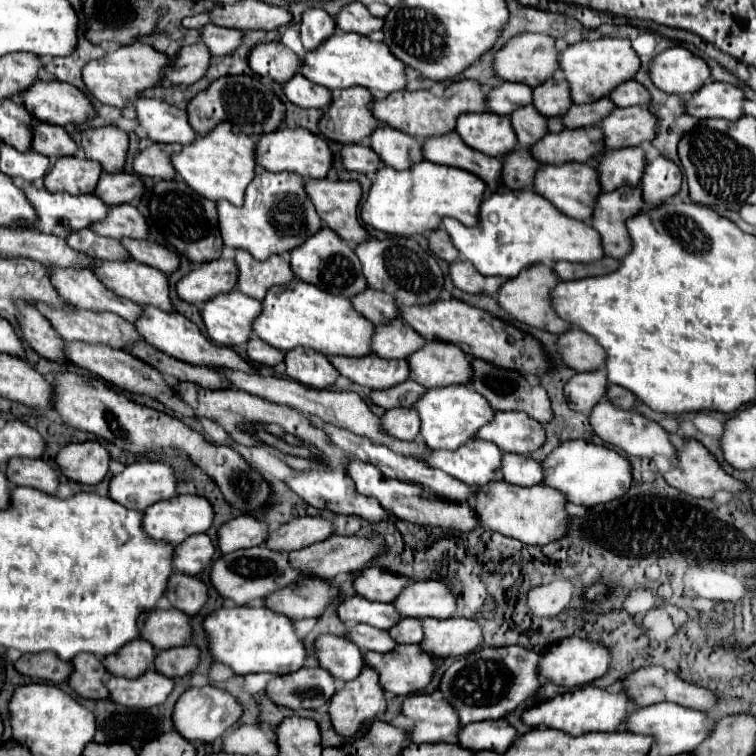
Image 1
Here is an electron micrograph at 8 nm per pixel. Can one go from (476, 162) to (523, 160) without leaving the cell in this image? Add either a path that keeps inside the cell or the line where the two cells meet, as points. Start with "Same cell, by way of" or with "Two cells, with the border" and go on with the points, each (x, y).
Two cells, with the border (501, 158), (503, 163), (503, 170), (501, 170), (501, 184), (503, 184), (503, 188)

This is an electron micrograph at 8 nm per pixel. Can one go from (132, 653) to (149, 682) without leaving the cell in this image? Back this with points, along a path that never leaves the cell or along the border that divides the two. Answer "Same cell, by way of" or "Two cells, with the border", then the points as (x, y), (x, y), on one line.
Two cells, with the border (107, 674), (112, 674), (116, 677), (125, 677), (126, 679), (135, 679), (136, 677), (141, 677), (146, 671), (149, 671), (153, 668)

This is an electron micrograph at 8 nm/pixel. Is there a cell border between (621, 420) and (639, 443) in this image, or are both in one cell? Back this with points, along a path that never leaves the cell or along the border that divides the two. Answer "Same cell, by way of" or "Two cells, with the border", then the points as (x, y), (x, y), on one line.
Same cell, by way of (625, 438)

